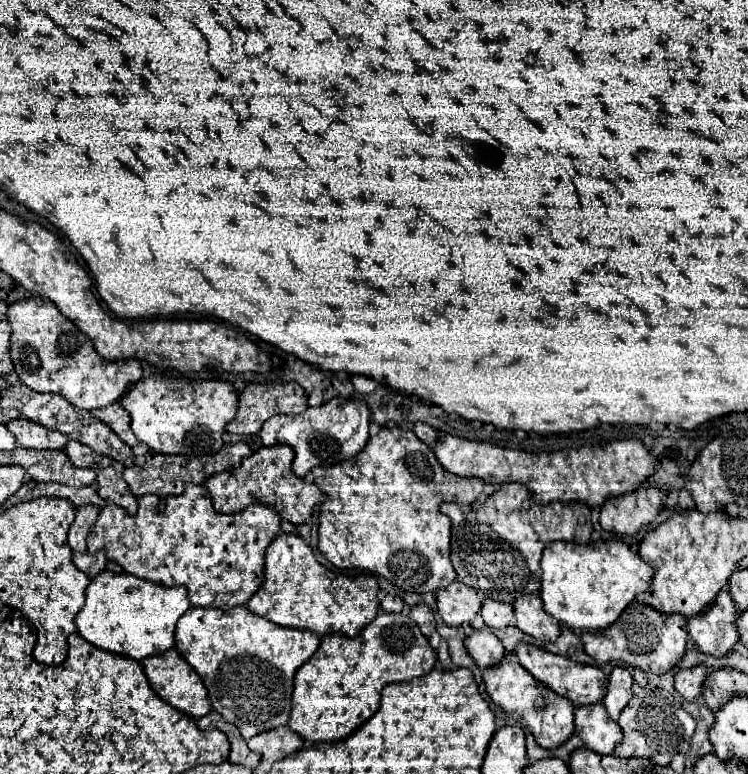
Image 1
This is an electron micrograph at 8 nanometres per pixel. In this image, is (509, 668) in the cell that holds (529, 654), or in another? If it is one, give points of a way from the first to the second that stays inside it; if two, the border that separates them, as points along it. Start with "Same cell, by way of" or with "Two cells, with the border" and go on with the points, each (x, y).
Two cells, with the border (509, 656), (516, 659), (538, 681), (545, 683), (546, 687), (555, 691), (558, 695), (570, 699), (575, 706)

